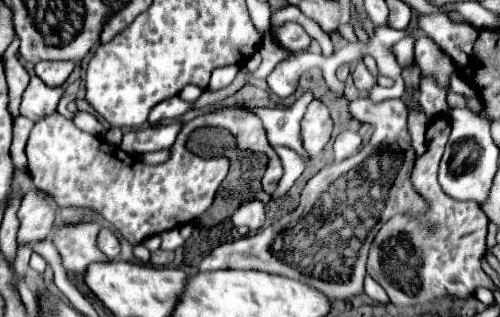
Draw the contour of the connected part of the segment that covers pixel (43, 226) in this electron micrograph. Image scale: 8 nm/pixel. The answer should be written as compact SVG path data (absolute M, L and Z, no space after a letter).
M29 191L23 197L23 203L19 207L19 233L17 233L17 241L19 245L23 243L37 243L45 237L49 237L51 233L51 225L55 221L55 213L57 213L57 203L53 203L53 199L49 199L43 191Z

